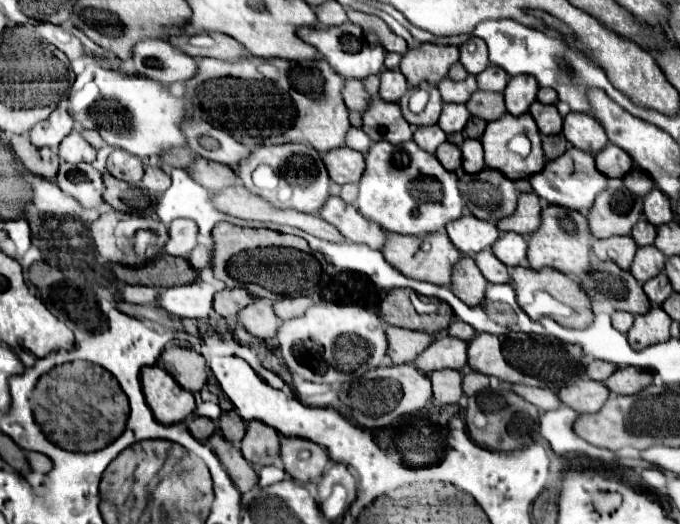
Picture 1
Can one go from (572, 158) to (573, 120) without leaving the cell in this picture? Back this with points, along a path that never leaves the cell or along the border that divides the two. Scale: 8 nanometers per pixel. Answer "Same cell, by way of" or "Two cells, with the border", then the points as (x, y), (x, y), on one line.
Two cells, with the border (571, 145), (573, 147), (576, 147), (577, 149), (580, 149), (581, 151), (586, 151), (587, 153), (591, 153), (591, 155), (595, 156)

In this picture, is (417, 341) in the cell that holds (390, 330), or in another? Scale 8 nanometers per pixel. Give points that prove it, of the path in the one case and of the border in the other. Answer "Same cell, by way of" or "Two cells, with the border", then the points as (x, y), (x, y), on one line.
Same cell, by way of (404, 344)

